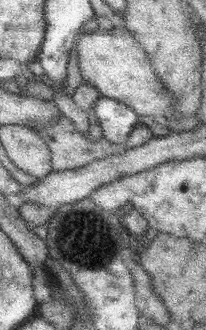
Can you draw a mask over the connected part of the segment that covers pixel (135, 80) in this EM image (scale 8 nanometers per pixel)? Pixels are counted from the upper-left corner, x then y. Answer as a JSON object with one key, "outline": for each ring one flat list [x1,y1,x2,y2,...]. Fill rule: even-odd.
{"outline":[[127,27,96,29,80,36,76,46,84,82,99,89,101,96,116,99,130,105,137,115,153,115,159,120,174,113,172,95,163,85,143,47]]}

